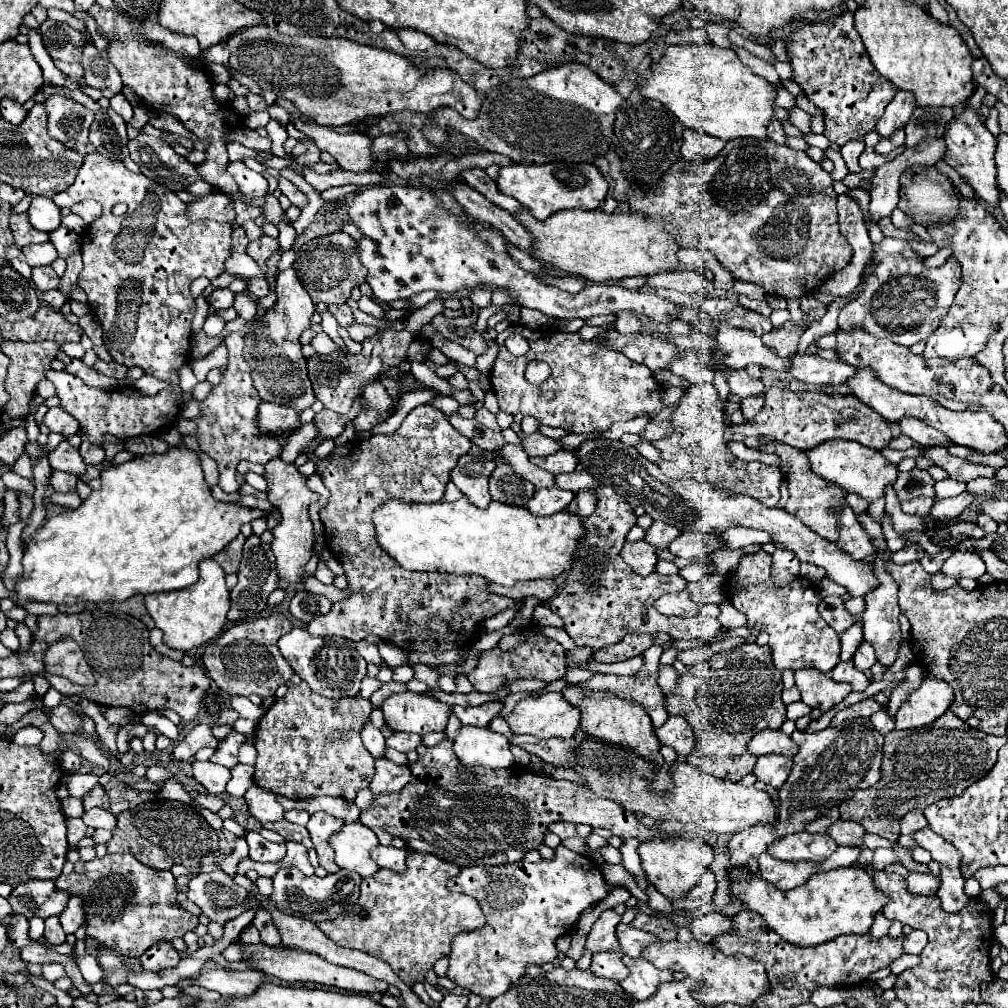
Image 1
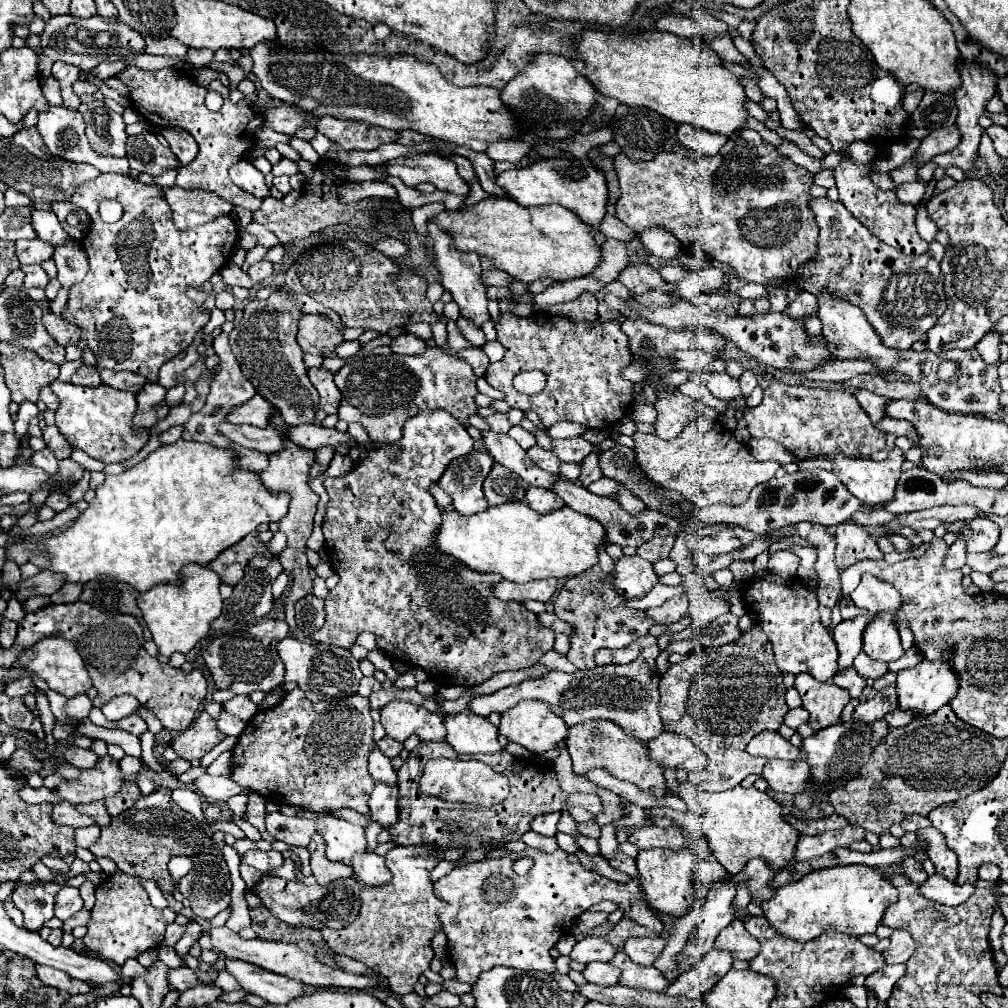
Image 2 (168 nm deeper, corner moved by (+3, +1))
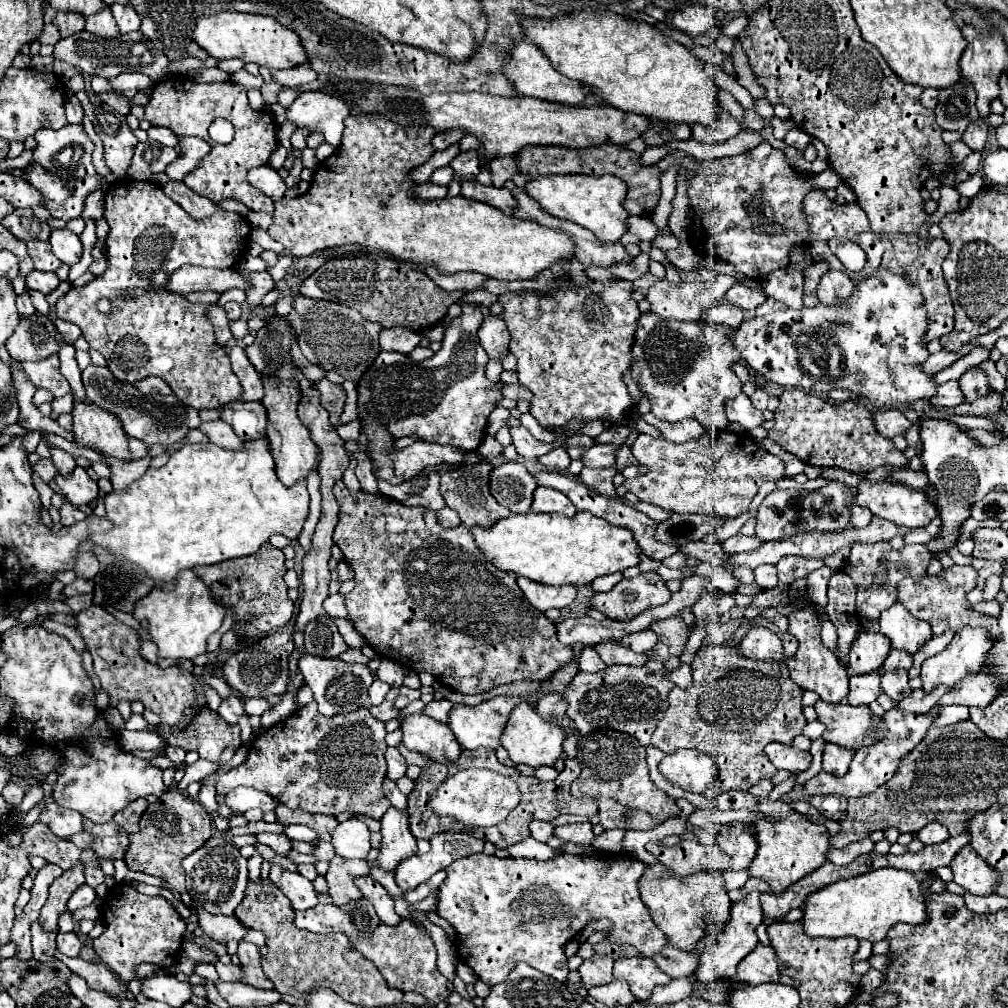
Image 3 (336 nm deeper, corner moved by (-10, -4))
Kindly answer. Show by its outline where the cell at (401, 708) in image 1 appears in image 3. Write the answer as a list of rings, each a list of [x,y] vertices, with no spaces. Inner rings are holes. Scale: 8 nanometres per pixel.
[[[423,713],[409,715],[401,731],[403,731],[403,745],[409,751],[425,755],[429,761],[455,763],[461,755],[461,745],[453,737],[449,725],[435,721]]]

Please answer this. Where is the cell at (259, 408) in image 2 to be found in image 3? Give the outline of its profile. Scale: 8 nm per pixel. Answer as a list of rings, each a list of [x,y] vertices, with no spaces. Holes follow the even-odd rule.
[[[233,401],[221,409],[221,419],[229,423],[241,441],[259,439],[265,435],[267,411],[261,403]]]

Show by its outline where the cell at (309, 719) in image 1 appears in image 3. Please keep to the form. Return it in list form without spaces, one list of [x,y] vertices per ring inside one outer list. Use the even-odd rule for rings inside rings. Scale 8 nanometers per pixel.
[[[311,701],[285,721],[267,729],[265,735],[257,737],[249,747],[249,757],[217,779],[217,813],[225,819],[231,817],[231,809],[223,799],[229,791],[243,785],[271,795],[289,809],[325,815],[359,811],[381,819],[391,807],[383,795],[387,771],[385,735],[385,723],[375,719],[367,707],[345,715],[323,717],[317,711],[317,703]]]

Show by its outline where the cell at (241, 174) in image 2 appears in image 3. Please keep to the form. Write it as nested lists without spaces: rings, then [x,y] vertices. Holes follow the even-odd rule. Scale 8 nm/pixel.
[[[261,165],[249,171],[249,183],[253,187],[257,187],[259,191],[263,191],[267,197],[271,197],[273,201],[281,199],[285,195],[285,181],[279,177],[279,173],[271,167],[271,165]]]

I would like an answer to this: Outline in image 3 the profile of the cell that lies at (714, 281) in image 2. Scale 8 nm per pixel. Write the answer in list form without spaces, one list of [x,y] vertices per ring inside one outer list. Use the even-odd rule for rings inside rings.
[[[737,283],[727,291],[725,301],[735,305],[735,307],[741,307],[745,311],[753,311],[753,309],[757,309],[759,305],[763,305],[767,301],[767,295],[761,289],[749,289],[749,287]]]

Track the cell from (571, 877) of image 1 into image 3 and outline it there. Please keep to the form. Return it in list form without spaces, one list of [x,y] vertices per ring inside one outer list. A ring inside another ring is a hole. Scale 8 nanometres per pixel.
[[[477,853],[465,859],[457,859],[445,869],[447,877],[439,887],[437,915],[447,919],[455,927],[455,931],[459,933],[459,957],[475,971],[475,975],[483,983],[501,983],[521,961],[563,983],[569,975],[563,945],[577,933],[581,933],[591,921],[609,919],[611,927],[605,931],[607,941],[617,945],[631,945],[639,951],[641,957],[653,957],[665,947],[665,935],[657,931],[657,925],[651,921],[651,915],[639,897],[637,883],[645,873],[645,867],[647,865],[643,861],[627,855],[617,855],[617,859],[603,859],[561,853],[553,859],[537,861],[513,857],[499,859]]]

